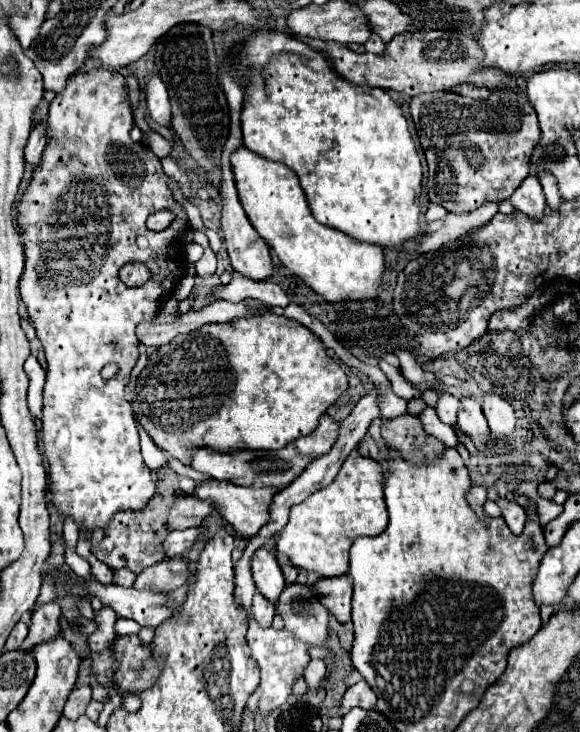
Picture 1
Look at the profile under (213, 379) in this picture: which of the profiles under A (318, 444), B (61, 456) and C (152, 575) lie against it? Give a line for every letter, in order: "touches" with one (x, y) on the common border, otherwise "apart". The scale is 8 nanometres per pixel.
A: touches (309, 432)
B: touches (133, 410)
C: apart

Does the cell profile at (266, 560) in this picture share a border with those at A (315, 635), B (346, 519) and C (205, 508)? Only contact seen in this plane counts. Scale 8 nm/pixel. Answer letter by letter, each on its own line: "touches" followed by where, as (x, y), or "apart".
A: touches (280, 594)
B: touches (275, 552)
C: apart

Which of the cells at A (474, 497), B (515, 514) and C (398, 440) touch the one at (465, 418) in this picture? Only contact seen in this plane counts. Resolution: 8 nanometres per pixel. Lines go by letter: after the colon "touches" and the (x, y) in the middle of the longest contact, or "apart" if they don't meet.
A: apart
B: apart
C: apart

